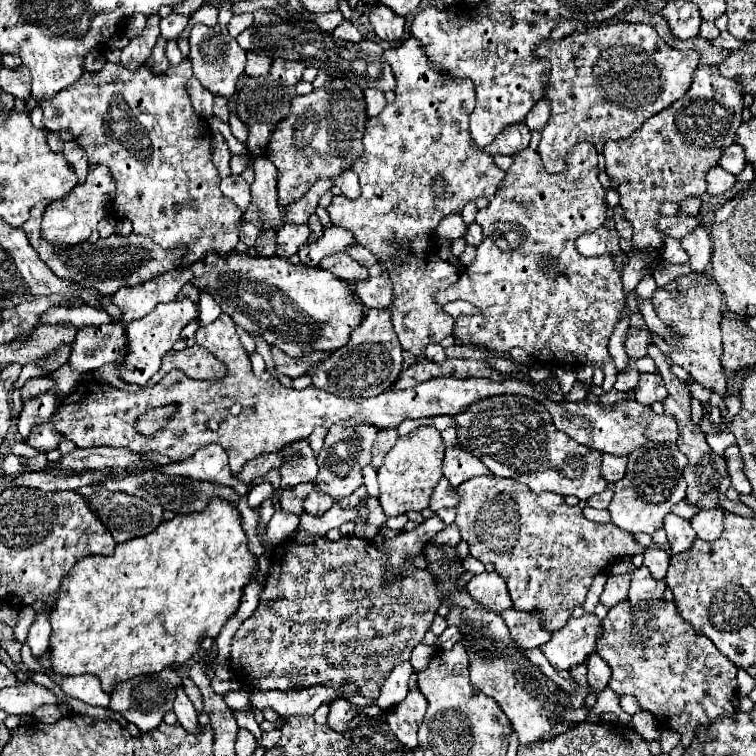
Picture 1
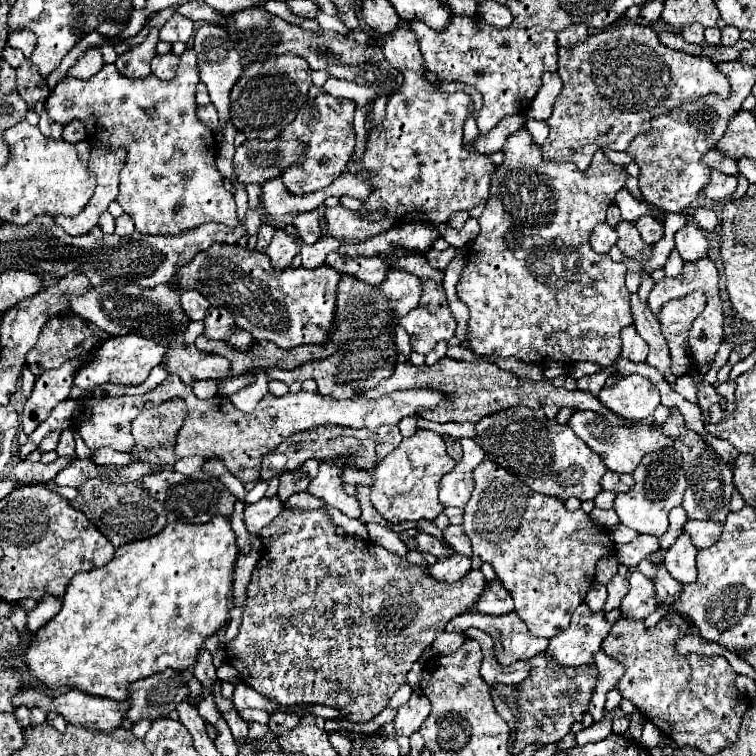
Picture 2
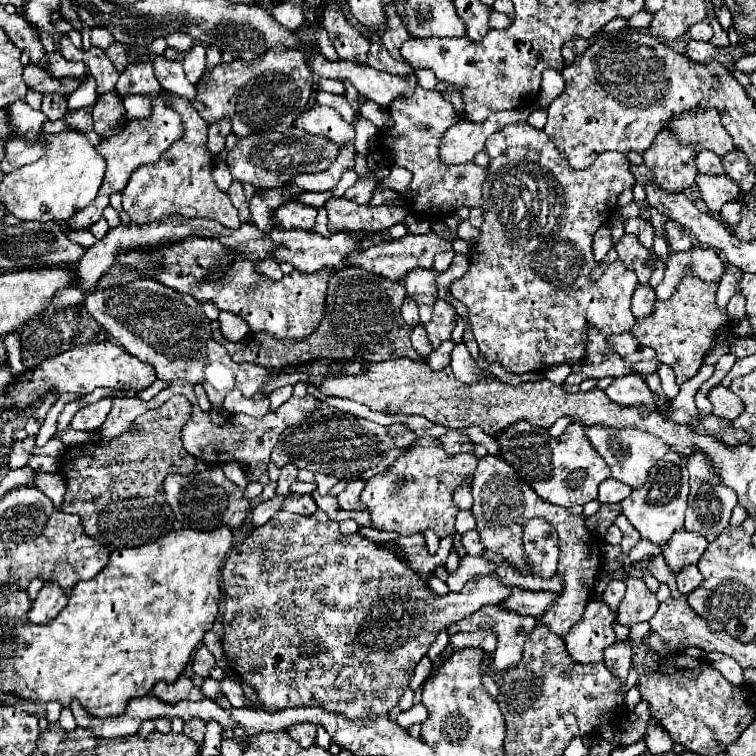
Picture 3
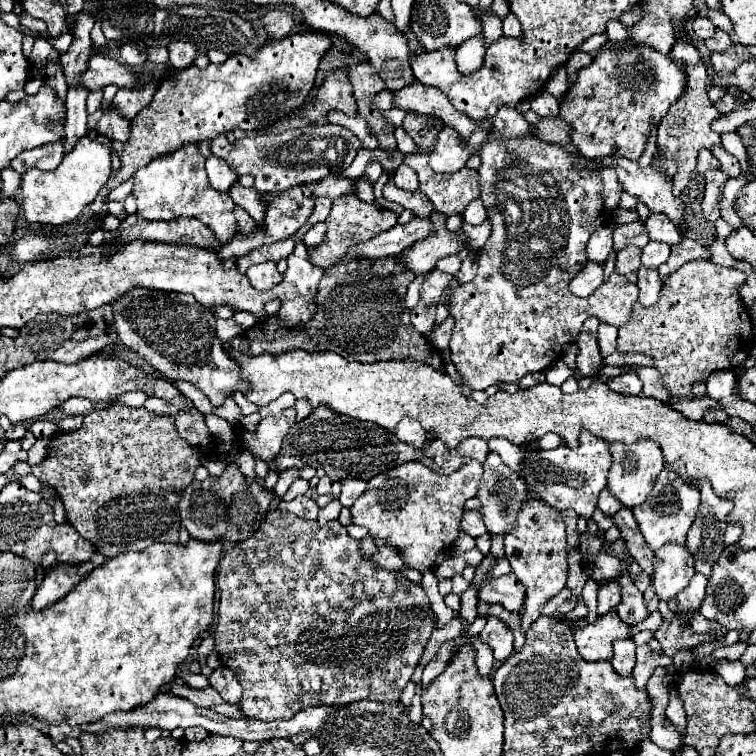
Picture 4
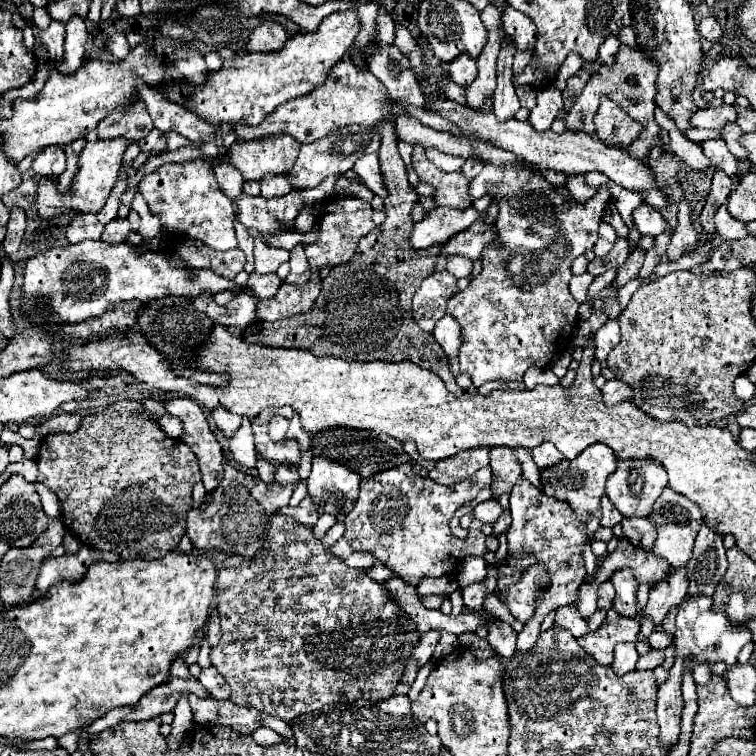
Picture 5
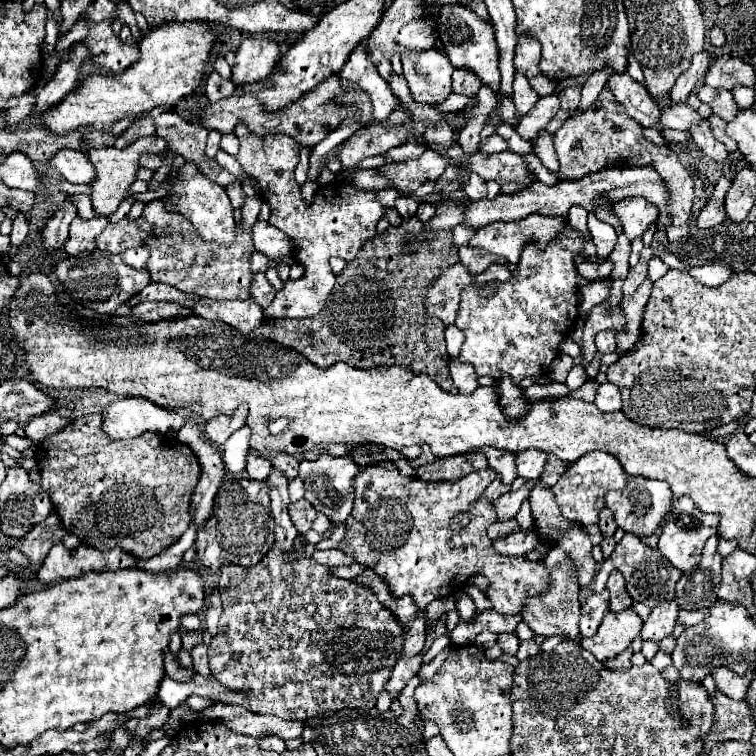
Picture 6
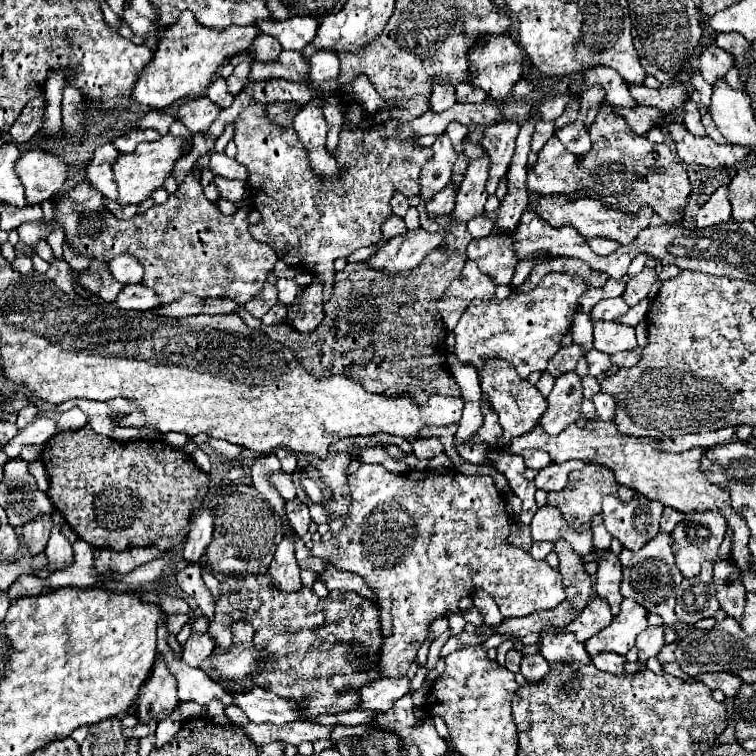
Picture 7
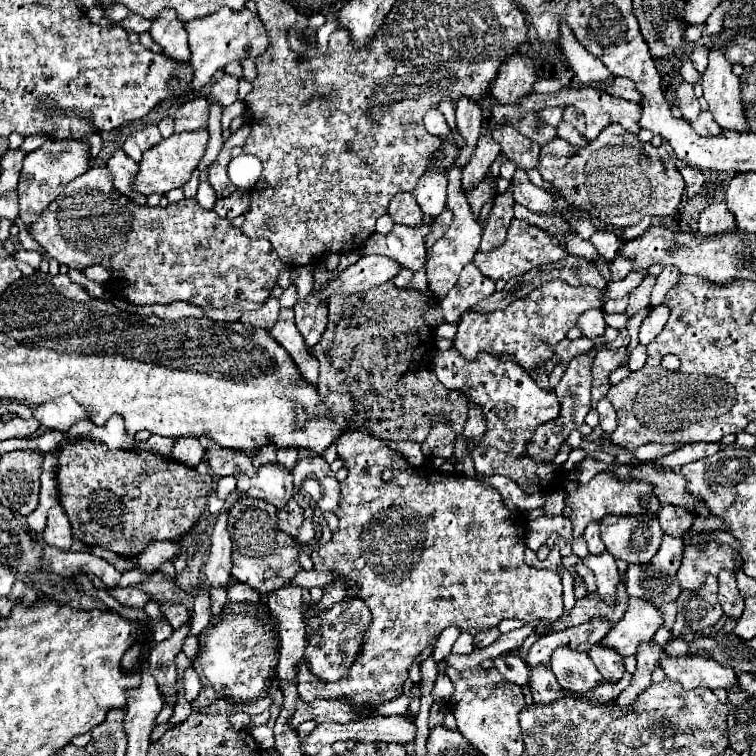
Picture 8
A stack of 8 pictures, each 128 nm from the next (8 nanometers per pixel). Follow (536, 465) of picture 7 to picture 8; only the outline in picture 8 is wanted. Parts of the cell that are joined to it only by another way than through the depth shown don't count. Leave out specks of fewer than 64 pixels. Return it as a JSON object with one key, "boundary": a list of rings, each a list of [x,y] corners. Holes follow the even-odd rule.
{"boundary":[[[582,354],[578,358],[574,358],[562,380],[558,382],[558,386],[554,388],[556,396],[558,396],[558,402],[560,402],[560,414],[554,420],[546,422],[545,424],[540,425],[532,438],[532,442],[528,444],[528,456],[536,462],[550,462],[554,460],[554,456],[560,450],[561,445],[564,443],[564,440],[569,436],[569,434],[580,428],[580,424],[584,422],[584,416],[588,414],[590,410],[590,388],[592,388],[592,374],[590,374],[590,368],[592,368],[592,360]]]}

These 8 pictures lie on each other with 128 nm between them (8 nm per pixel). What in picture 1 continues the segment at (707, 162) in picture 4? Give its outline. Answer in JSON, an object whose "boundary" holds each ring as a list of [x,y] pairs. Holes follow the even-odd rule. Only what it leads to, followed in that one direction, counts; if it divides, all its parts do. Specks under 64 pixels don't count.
{"boundary":[[[732,144],[730,148],[724,150],[720,162],[718,162],[726,172],[730,174],[740,174],[744,170],[744,164],[746,164],[746,158],[744,158],[744,148],[738,146],[738,144]]]}

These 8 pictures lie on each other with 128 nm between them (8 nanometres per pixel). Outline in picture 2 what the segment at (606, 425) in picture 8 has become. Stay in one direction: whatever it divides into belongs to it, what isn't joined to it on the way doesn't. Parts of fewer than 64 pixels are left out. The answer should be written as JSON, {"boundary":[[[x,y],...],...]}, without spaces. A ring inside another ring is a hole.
{"boundary":[[[632,374],[620,378],[614,386],[602,388],[598,400],[620,418],[646,420],[660,404],[660,392],[648,378]]]}

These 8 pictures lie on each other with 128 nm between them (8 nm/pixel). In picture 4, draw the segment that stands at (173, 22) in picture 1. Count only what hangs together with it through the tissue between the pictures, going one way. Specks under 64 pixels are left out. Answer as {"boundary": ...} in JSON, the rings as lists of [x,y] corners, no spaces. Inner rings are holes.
{"boundary":[[[170,42],[168,52],[170,52],[170,64],[180,70],[192,64],[192,58],[196,56],[196,46],[190,42]]]}

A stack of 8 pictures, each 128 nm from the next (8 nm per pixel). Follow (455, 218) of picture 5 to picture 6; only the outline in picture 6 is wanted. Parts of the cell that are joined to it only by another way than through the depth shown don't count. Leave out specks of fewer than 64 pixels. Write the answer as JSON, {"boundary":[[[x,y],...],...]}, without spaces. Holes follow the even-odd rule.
{"boundary":[[[642,166],[642,168],[602,168],[598,172],[590,172],[584,178],[570,182],[570,180],[562,180],[554,186],[546,186],[542,182],[534,182],[528,188],[522,188],[514,194],[498,194],[492,200],[476,200],[470,202],[464,210],[464,228],[478,228],[478,226],[486,226],[490,222],[496,220],[504,220],[504,222],[518,222],[518,218],[526,218],[532,212],[544,214],[544,216],[566,216],[568,208],[572,204],[580,204],[586,210],[592,210],[592,200],[598,198],[600,194],[608,196],[610,202],[620,202],[624,198],[632,198],[632,196],[642,196],[648,202],[656,204],[660,210],[660,218],[658,218],[658,230],[654,234],[654,240],[650,244],[654,256],[660,256],[662,252],[668,252],[668,238],[666,238],[666,226],[670,224],[670,214],[666,210],[668,202],[670,202],[670,192],[666,188],[666,182],[660,178],[660,174],[652,168],[652,166]]]}

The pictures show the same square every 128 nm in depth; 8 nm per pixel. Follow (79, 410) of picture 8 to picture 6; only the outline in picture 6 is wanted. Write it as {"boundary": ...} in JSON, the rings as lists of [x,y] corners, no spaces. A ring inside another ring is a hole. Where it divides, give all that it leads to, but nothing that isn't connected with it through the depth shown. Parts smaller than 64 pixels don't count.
{"boundary":[[[122,398],[108,406],[108,410],[102,414],[104,424],[102,430],[110,438],[136,438],[138,434],[150,430],[156,434],[166,434],[168,428],[178,430],[186,418],[186,414],[192,414],[184,408],[162,408],[146,398]]]}

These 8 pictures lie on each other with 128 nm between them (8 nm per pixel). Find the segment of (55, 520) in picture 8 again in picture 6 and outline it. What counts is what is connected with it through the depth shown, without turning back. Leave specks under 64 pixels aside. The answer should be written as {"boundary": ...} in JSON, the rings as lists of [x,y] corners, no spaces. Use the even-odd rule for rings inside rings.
{"boundary":[[[54,544],[38,570],[36,580],[42,584],[54,584],[66,578],[76,578],[90,570],[120,570],[130,566],[136,566],[136,558],[122,550],[100,552],[82,544],[68,550],[62,544]]]}

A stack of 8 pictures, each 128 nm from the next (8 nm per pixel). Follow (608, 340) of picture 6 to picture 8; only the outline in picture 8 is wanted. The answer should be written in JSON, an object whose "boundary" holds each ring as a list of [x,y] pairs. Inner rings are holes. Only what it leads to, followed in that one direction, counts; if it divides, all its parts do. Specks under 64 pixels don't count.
{"boundary":[[[586,310],[586,314],[582,314],[582,318],[578,318],[578,326],[582,330],[582,334],[586,338],[590,338],[594,344],[604,344],[604,330],[606,330],[606,322],[604,322],[604,314],[602,310]],[[638,344],[634,350],[630,350],[630,362],[632,362],[632,370],[642,368],[646,362],[646,346]]]}

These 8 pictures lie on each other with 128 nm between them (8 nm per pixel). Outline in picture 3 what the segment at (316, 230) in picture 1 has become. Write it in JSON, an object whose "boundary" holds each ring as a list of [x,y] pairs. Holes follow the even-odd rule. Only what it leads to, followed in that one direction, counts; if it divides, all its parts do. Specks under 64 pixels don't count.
{"boundary":[[[286,202],[274,214],[274,222],[286,230],[312,230],[316,224],[318,210],[300,202]]]}

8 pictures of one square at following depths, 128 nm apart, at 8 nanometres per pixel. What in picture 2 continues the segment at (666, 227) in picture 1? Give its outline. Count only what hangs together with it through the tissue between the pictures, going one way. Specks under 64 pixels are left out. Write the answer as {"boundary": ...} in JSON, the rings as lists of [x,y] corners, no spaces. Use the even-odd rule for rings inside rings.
{"boundary":[[[642,216],[638,220],[634,220],[634,226],[638,228],[642,240],[646,244],[652,244],[652,242],[658,242],[662,236],[664,236],[664,226],[660,220],[652,218],[652,216]]]}

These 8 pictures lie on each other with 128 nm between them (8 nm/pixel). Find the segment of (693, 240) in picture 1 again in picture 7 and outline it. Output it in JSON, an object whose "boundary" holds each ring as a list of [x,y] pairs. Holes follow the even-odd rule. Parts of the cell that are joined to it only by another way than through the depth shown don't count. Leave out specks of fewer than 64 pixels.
{"boundary":[[[550,196],[550,198],[540,198],[540,200],[532,198],[532,204],[534,204],[532,210],[538,212],[538,216],[542,216],[552,226],[574,224],[574,228],[584,238],[606,236],[606,238],[612,238],[620,244],[632,244],[634,238],[638,236],[638,232],[648,228],[650,218],[654,214],[654,210],[650,206],[642,206],[638,212],[624,212],[624,210],[618,210],[612,206],[604,206],[602,202],[592,200],[592,198],[578,198],[574,202],[566,202],[566,198],[562,198],[562,196]]]}

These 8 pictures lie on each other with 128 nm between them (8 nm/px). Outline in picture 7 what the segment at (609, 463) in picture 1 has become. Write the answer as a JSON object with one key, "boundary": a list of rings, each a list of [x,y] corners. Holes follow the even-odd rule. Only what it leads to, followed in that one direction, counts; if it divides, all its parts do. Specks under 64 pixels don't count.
{"boundary":[[[598,514],[592,522],[592,532],[594,532],[594,538],[592,538],[592,544],[596,550],[608,550],[610,548],[610,542],[612,542],[612,534],[606,530],[604,522],[602,522],[602,514]]]}

